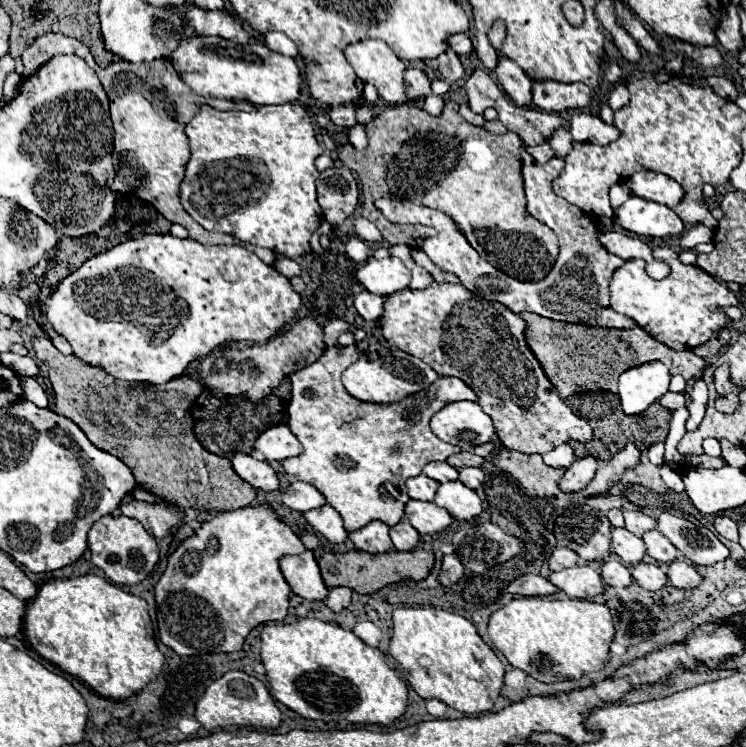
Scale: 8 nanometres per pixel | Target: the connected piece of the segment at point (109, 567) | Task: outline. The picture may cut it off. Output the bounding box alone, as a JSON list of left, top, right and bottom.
[88,516,158,584]

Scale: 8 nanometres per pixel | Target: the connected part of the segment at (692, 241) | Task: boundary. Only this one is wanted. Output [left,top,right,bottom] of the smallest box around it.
[680,224,714,250]

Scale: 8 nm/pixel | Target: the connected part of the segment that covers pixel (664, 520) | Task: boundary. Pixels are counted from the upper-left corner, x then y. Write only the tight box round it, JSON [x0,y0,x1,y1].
[658,512,730,566]

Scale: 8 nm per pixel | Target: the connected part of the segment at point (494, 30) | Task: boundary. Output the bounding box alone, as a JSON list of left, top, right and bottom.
[488,20,506,51]

